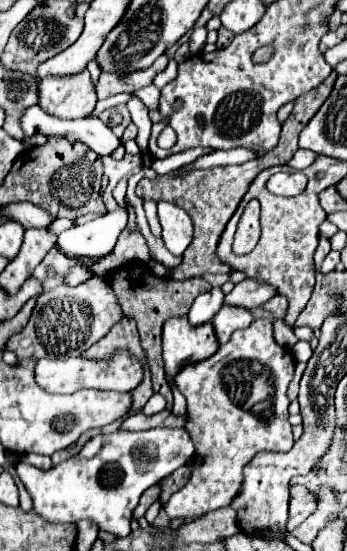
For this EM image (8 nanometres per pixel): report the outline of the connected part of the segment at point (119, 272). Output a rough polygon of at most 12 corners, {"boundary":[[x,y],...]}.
{"boundary":[[146,263],[110,273],[124,315],[138,323],[154,393],[172,409],[162,371],[162,323],[184,317],[202,277],[160,279]]}

